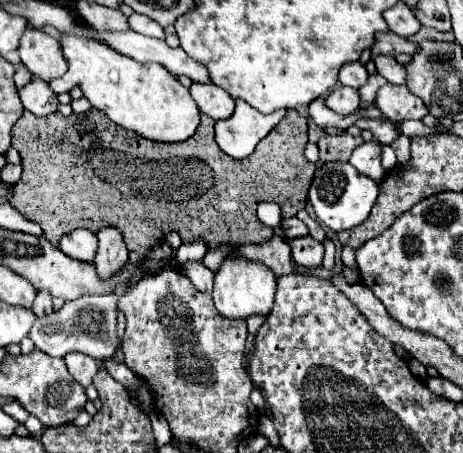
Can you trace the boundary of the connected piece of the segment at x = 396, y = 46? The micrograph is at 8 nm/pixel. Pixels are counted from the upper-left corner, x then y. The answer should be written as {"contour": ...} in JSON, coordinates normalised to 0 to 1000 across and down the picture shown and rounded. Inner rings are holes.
{"contour":[[[832,68],[832,73],[814,73],[814,95],[806,95],[801,104],[806,113],[806,126],[819,121],[819,117],[832,117],[832,121],[857,121],[857,117],[879,117],[879,121],[892,121],[901,113],[901,95],[888,95],[844,68]]]}

